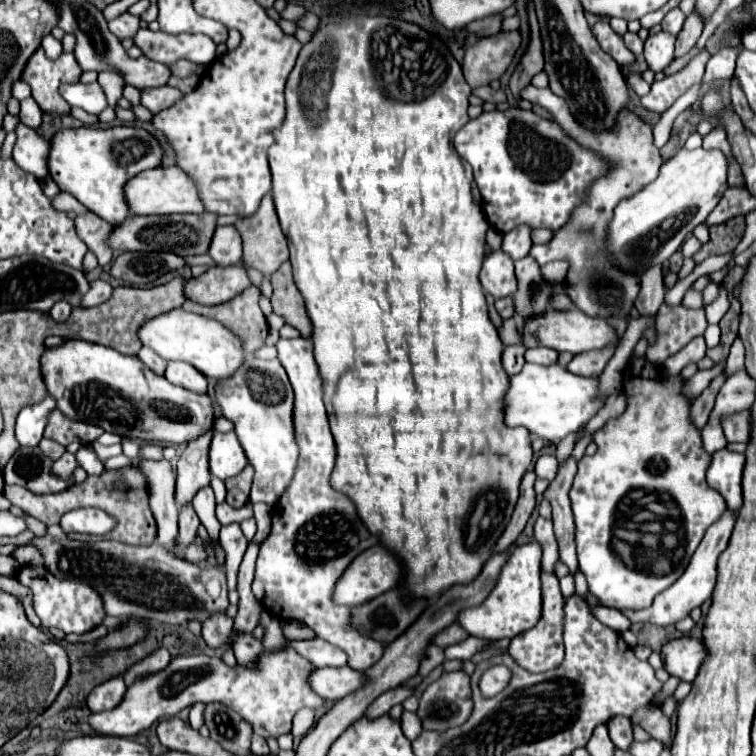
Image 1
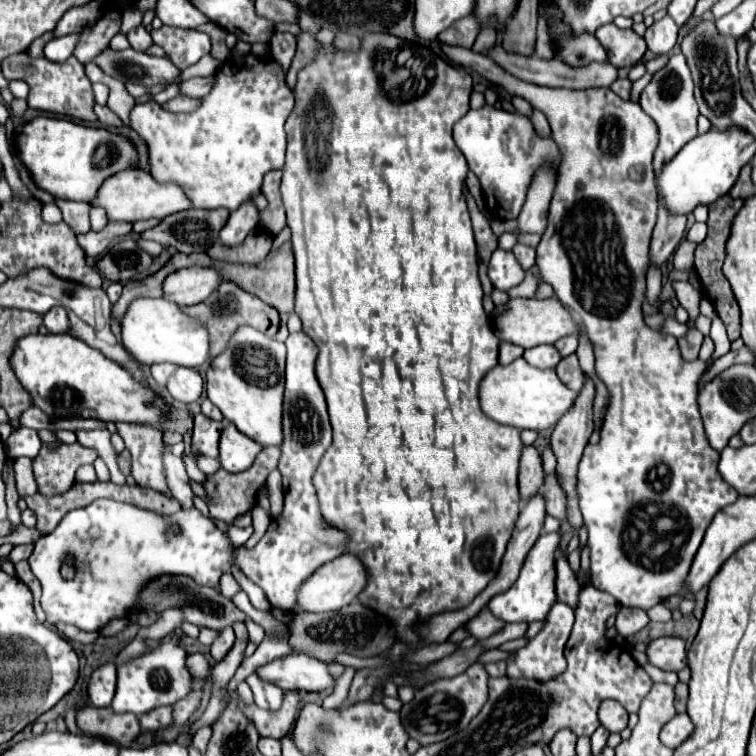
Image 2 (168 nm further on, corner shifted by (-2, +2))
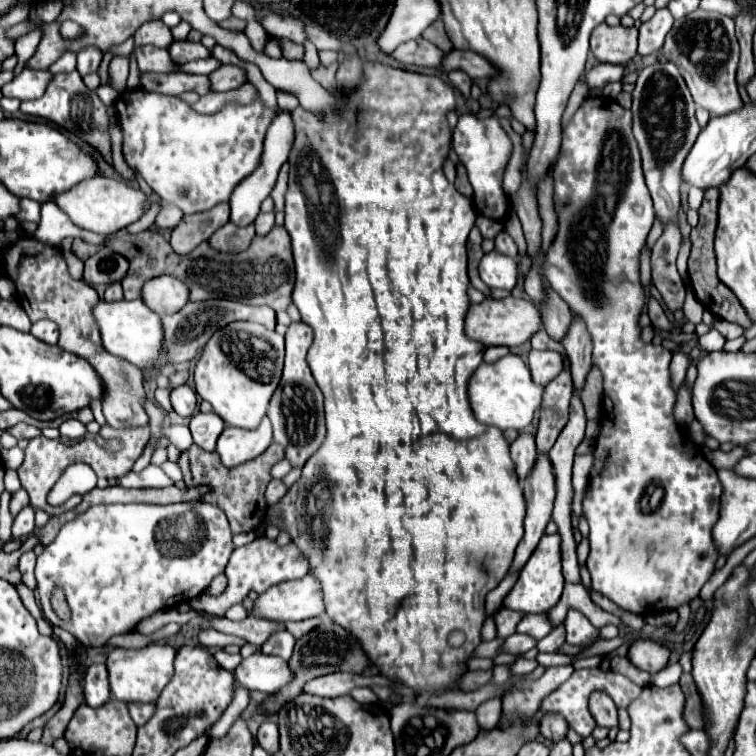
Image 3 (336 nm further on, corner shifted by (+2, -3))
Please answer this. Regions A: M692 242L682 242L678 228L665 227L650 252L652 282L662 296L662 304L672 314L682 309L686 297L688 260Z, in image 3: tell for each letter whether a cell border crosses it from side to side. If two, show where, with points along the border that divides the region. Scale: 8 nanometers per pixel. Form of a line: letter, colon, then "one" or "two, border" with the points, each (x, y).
A: two, border (682, 242), (676, 256), (675, 265), (680, 277), (686, 283)

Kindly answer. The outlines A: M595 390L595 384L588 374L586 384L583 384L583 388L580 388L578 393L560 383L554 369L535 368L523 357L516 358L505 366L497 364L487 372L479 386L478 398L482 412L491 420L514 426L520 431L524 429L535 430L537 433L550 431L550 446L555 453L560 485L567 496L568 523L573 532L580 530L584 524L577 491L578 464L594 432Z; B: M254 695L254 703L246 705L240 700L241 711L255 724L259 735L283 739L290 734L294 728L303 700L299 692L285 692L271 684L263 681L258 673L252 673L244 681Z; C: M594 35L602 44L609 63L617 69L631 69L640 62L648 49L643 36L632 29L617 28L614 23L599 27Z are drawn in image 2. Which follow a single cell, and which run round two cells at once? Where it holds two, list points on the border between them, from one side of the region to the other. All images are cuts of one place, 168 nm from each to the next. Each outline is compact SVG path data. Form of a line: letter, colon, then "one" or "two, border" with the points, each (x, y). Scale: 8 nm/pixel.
A: two, border (578, 393), (567, 412), (549, 430)
B: two, border (284, 693), (278, 710), (263, 709), (253, 703)
C: one

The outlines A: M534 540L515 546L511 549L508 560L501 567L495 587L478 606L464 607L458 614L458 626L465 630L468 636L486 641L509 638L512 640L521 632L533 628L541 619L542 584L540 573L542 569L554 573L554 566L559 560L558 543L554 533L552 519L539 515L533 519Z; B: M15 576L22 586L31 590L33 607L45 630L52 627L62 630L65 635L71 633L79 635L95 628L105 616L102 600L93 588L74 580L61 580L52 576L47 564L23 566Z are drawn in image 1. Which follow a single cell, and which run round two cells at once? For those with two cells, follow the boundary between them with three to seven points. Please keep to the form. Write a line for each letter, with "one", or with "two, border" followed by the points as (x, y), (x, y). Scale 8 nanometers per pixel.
A: two, border (533, 540), (540, 546), (541, 566), (543, 568)
B: one

